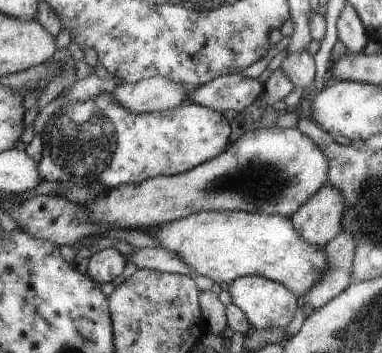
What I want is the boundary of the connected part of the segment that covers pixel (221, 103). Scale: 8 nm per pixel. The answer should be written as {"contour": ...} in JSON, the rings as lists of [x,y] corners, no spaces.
{"contour":[[[227,74],[190,89],[187,99],[188,103],[209,107],[218,112],[224,113],[229,109],[238,112],[252,104],[261,91],[263,84],[257,78]]]}

